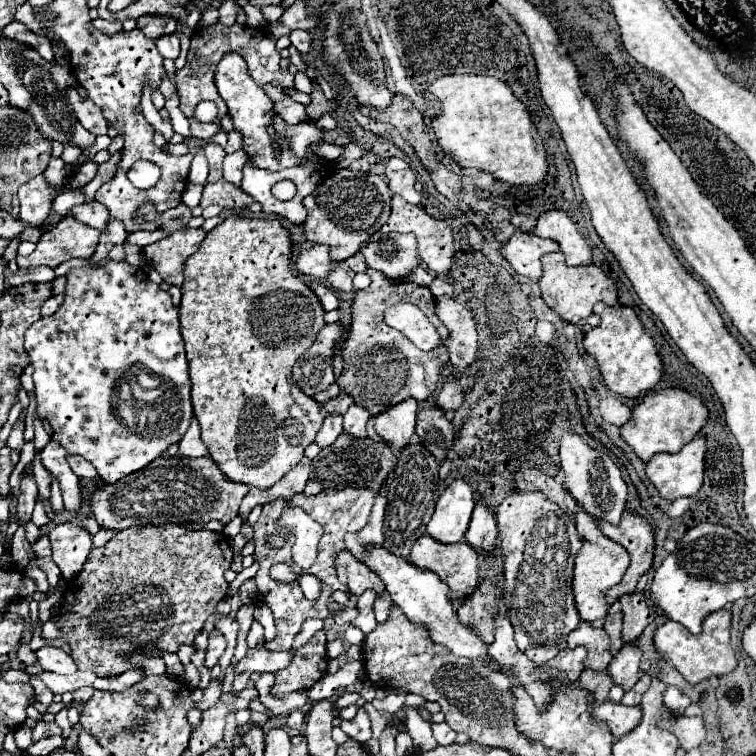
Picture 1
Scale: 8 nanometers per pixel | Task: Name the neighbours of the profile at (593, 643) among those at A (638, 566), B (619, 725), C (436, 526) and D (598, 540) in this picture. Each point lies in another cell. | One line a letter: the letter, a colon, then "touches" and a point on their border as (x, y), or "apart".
A: apart
B: apart
C: apart
D: touches (587, 621)

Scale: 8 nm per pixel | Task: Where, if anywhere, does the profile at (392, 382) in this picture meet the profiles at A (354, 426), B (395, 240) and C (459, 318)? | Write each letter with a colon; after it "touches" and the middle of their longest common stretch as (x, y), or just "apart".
A: touches (363, 407)
B: touches (379, 271)
C: touches (446, 329)

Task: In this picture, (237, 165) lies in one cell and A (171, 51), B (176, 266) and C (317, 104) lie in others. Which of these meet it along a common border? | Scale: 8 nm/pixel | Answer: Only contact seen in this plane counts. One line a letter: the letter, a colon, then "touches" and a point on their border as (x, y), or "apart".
A: apart
B: apart
C: apart

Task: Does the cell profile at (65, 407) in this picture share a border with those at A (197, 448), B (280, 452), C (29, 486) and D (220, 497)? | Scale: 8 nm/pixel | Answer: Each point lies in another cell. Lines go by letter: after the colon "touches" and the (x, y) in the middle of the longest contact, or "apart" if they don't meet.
A: touches (186, 430)
B: touches (188, 362)
C: apart
D: touches (132, 472)

